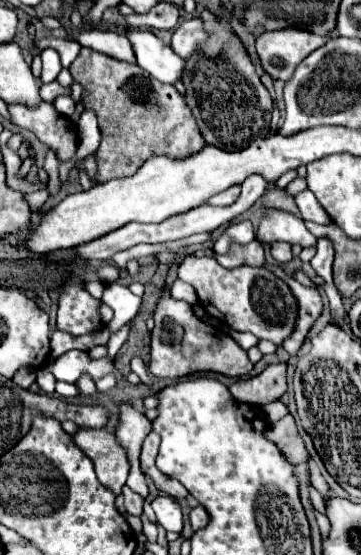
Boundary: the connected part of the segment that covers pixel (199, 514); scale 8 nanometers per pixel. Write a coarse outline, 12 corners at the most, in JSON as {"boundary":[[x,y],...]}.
{"boundary":[[203,505],[189,515],[193,531],[209,523],[209,513]]}

